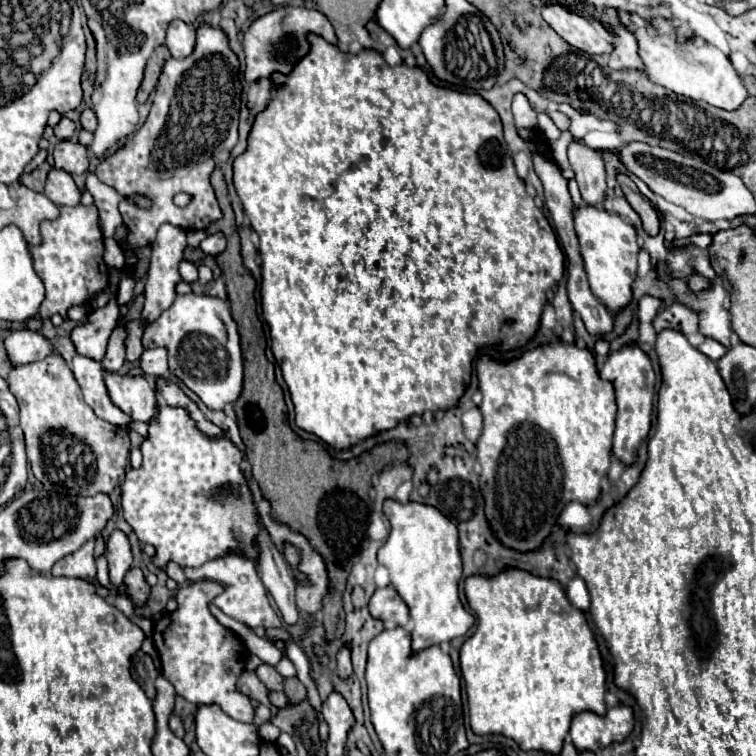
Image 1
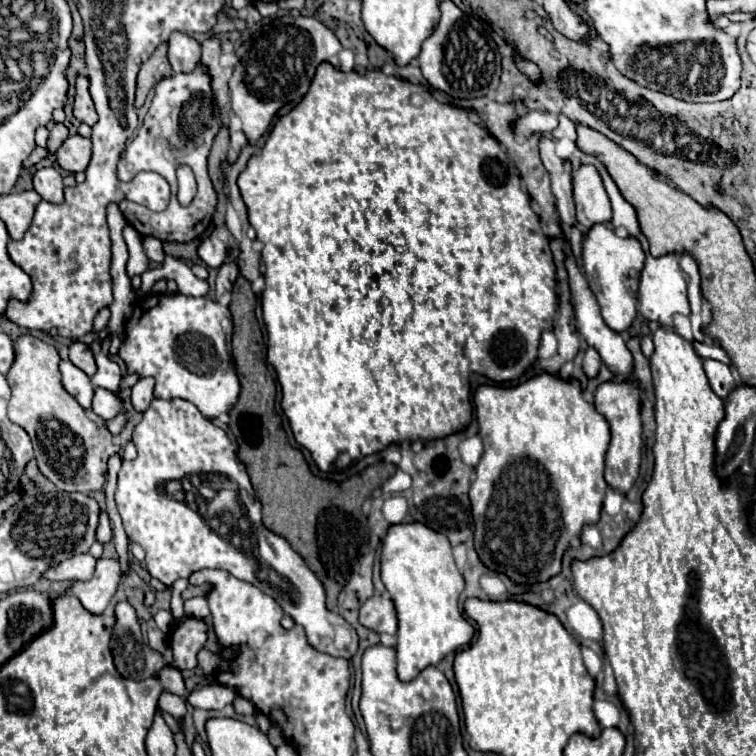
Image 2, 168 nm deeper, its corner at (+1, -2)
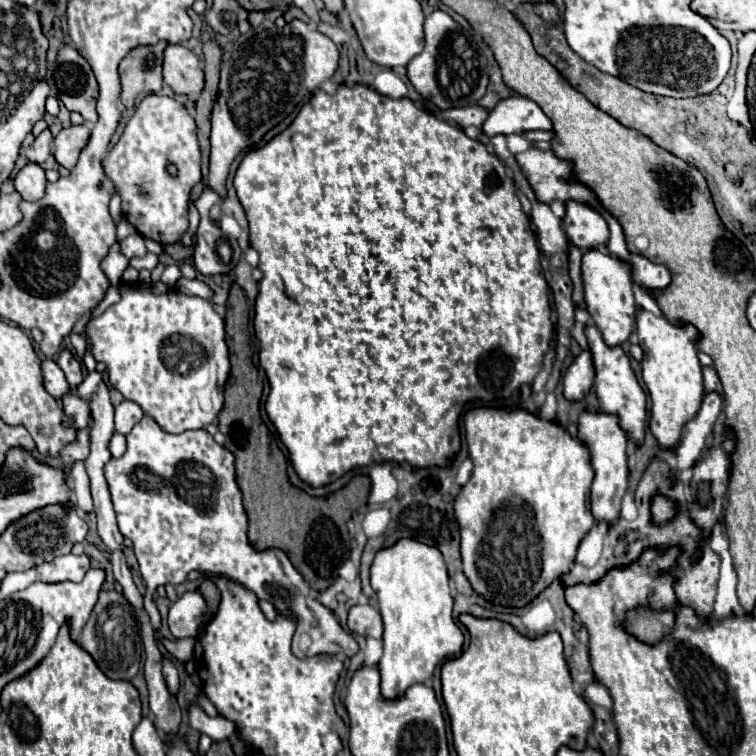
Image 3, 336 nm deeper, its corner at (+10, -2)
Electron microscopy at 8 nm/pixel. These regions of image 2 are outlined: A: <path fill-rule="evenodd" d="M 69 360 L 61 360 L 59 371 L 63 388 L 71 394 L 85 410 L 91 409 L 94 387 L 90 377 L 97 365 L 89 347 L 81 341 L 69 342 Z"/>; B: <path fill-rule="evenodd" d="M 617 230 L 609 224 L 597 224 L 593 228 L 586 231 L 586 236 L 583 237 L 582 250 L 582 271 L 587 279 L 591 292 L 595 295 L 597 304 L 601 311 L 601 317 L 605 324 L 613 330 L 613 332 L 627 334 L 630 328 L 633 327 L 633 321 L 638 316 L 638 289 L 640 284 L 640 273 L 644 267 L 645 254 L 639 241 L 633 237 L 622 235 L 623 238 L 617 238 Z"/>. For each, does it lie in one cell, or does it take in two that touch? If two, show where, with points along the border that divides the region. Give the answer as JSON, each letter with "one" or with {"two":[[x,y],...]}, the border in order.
{"A":{"two":[[69,360],[79,368],[89,377]]},"B":"one"}

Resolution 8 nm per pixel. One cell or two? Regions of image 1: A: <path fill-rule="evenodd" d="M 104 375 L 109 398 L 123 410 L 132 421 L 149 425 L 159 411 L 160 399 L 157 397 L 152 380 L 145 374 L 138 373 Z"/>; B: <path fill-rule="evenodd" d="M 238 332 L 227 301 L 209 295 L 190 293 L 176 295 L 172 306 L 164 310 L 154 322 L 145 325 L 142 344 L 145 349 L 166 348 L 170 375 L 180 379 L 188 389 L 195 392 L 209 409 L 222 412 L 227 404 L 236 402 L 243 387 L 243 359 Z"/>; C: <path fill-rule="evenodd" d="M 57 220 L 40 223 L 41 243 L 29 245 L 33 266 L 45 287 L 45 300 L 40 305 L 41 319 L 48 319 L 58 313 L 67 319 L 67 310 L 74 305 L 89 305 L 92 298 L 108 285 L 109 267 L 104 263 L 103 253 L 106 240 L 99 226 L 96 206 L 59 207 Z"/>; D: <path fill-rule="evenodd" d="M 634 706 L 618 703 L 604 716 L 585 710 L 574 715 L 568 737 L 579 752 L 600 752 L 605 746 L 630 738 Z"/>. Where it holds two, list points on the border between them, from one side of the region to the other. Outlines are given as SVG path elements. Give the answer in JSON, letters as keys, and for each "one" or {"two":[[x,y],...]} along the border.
{"A":"one","B":"one","C":"one","D":"one"}

